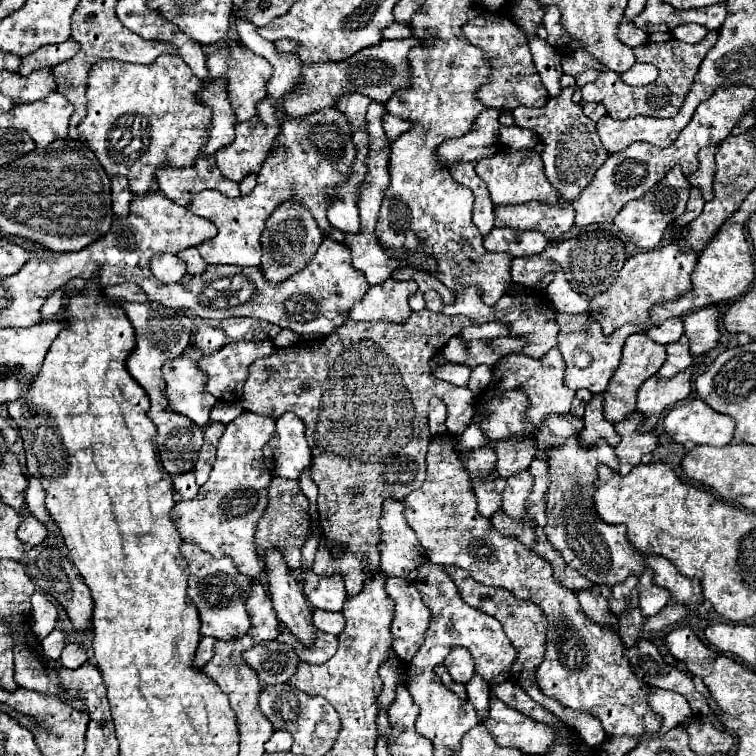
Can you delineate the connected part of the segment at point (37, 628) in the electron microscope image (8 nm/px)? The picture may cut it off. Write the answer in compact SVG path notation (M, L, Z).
M34 592L32 594L32 632L42 640L46 638L52 630L54 630L54 624L56 624L56 606L40 592Z

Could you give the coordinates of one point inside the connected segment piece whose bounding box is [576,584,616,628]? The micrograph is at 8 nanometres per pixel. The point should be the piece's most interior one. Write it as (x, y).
(594, 600)

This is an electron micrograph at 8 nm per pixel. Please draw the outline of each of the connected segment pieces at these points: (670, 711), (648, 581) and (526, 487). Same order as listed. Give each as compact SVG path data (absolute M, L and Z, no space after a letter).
M650 688L648 698L652 710L664 718L664 724L662 724L658 736L666 734L668 730L678 726L680 722L684 722L684 718L688 718L692 714L692 710L690 710L688 702L682 698L682 694L660 690L660 688Z
M644 570L638 578L638 592L640 592L640 610L642 610L642 616L654 616L658 614L670 600L670 594L668 590L664 588L658 588L654 582L652 582L652 570Z
M522 470L522 474L514 474L506 480L506 488L502 492L502 508L510 518L522 520L526 516L524 502L532 490L532 476L528 470Z

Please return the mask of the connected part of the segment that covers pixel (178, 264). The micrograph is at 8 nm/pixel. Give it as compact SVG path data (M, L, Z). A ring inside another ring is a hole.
M158 252L150 258L150 270L162 284L180 282L186 276L186 264L168 252Z

